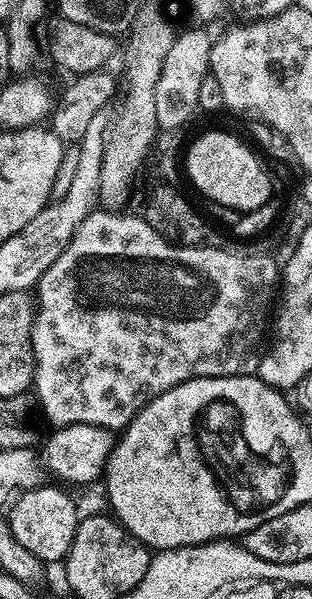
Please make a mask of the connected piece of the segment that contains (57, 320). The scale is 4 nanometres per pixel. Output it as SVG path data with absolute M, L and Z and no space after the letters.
M102 208L94 209L93 213L82 220L79 224L79 228L73 233L72 240L67 244L65 252L57 257L55 264L51 264L51 268L47 268L47 272L43 272L41 281L38 282L35 287L35 294L39 301L36 303L35 313L33 315L33 361L35 363L33 386L35 387L35 398L39 403L40 413L43 415L44 421L46 418L46 420L50 422L50 427L70 426L71 424L91 424L92 426L101 426L104 430L121 432L133 421L133 417L135 417L147 403L158 398L163 392L167 392L172 386L178 386L192 378L230 378L232 374L252 375L254 371L256 371L259 361L259 349L257 350L257 345L261 342L261 325L264 324L265 313L269 310L269 297L273 294L273 285L275 285L276 282L278 285L279 282L279 262L276 262L276 257L274 257L273 254L254 254L252 252L236 254L233 250L215 246L179 246L161 237L161 233L158 230L152 230L144 217L137 216L137 218L132 218L132 216L127 213L128 212L110 212Z

